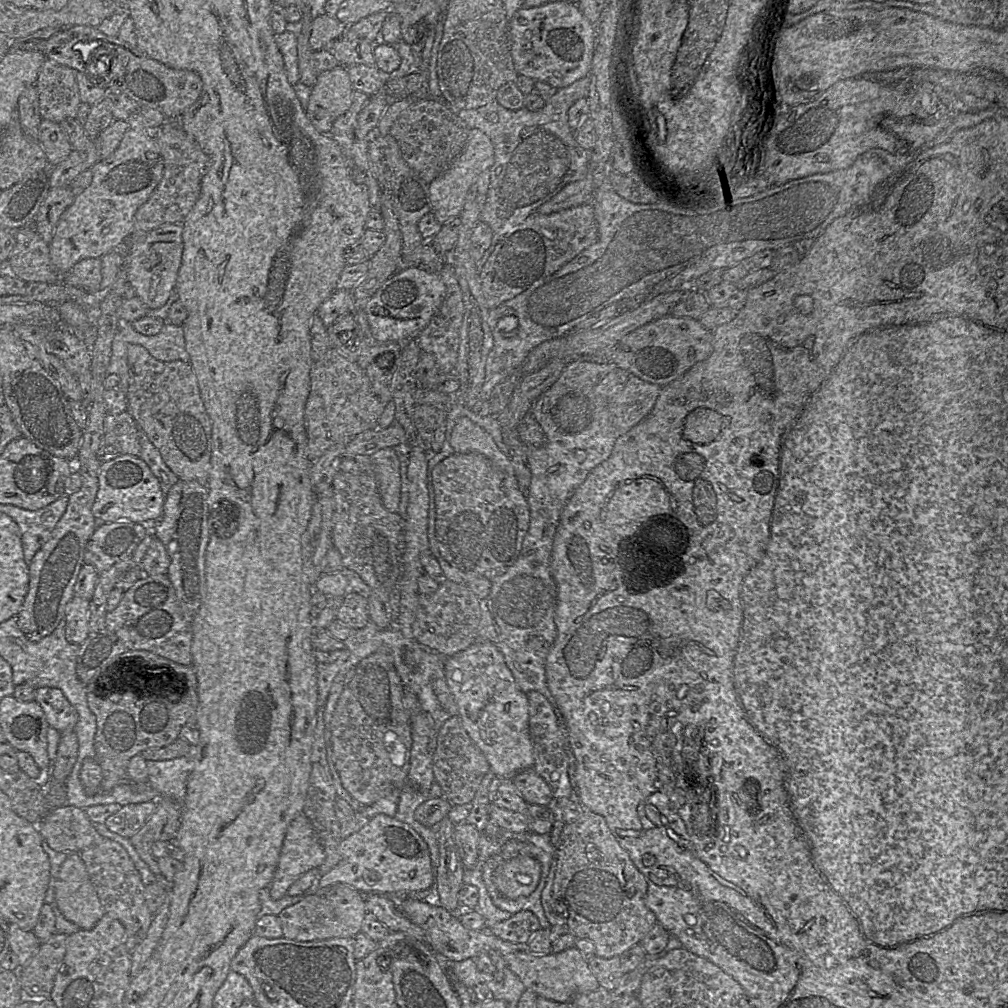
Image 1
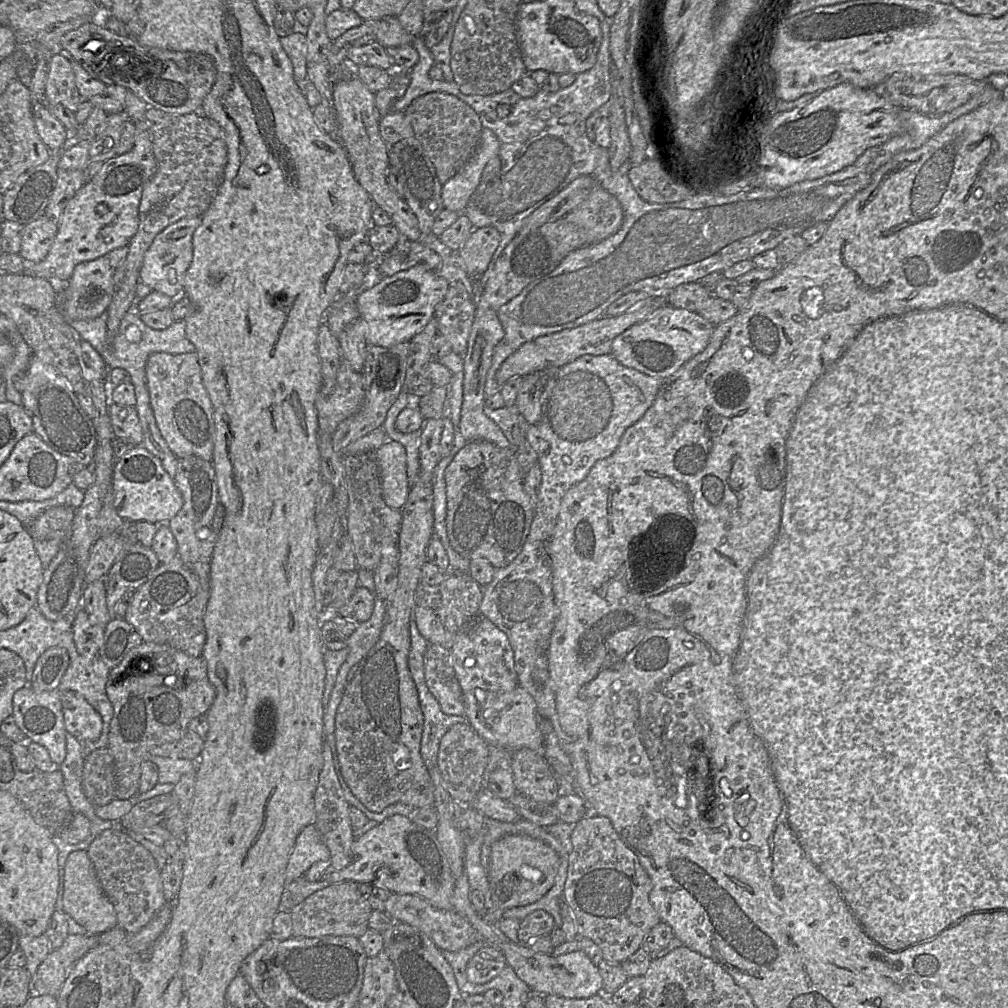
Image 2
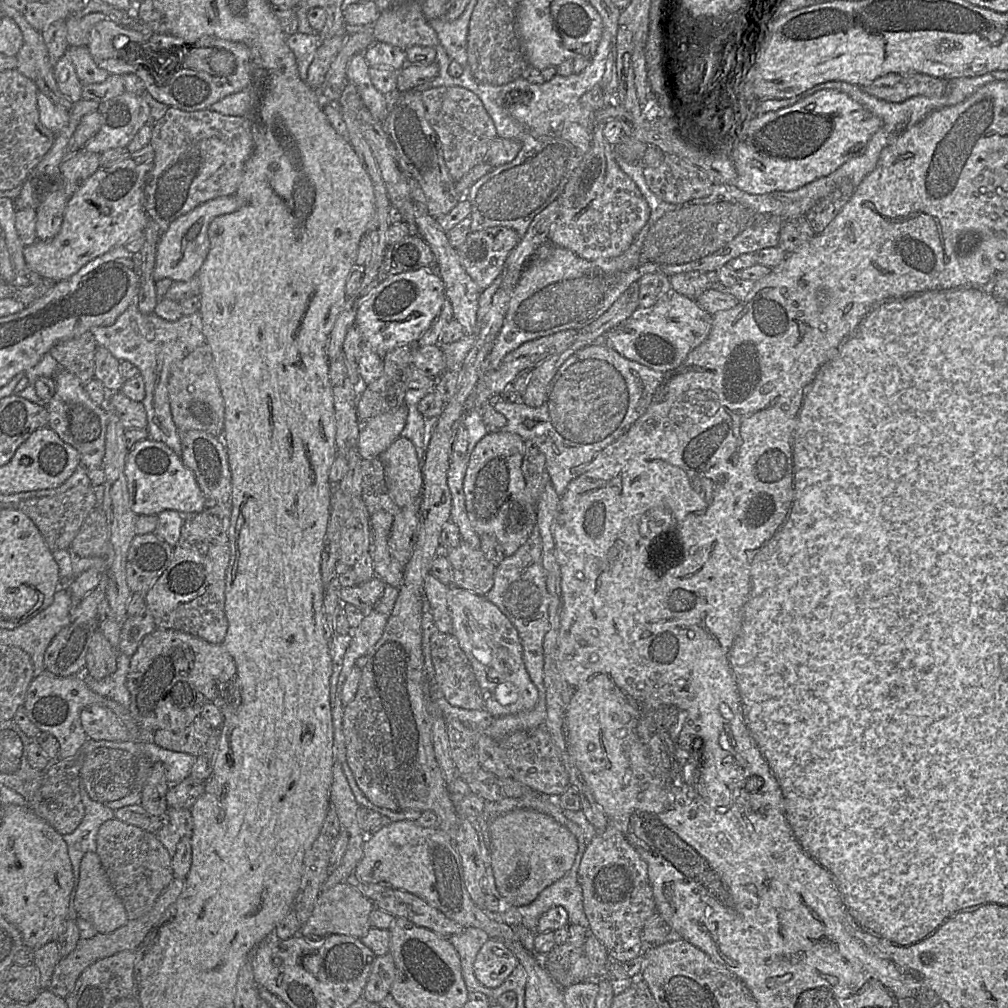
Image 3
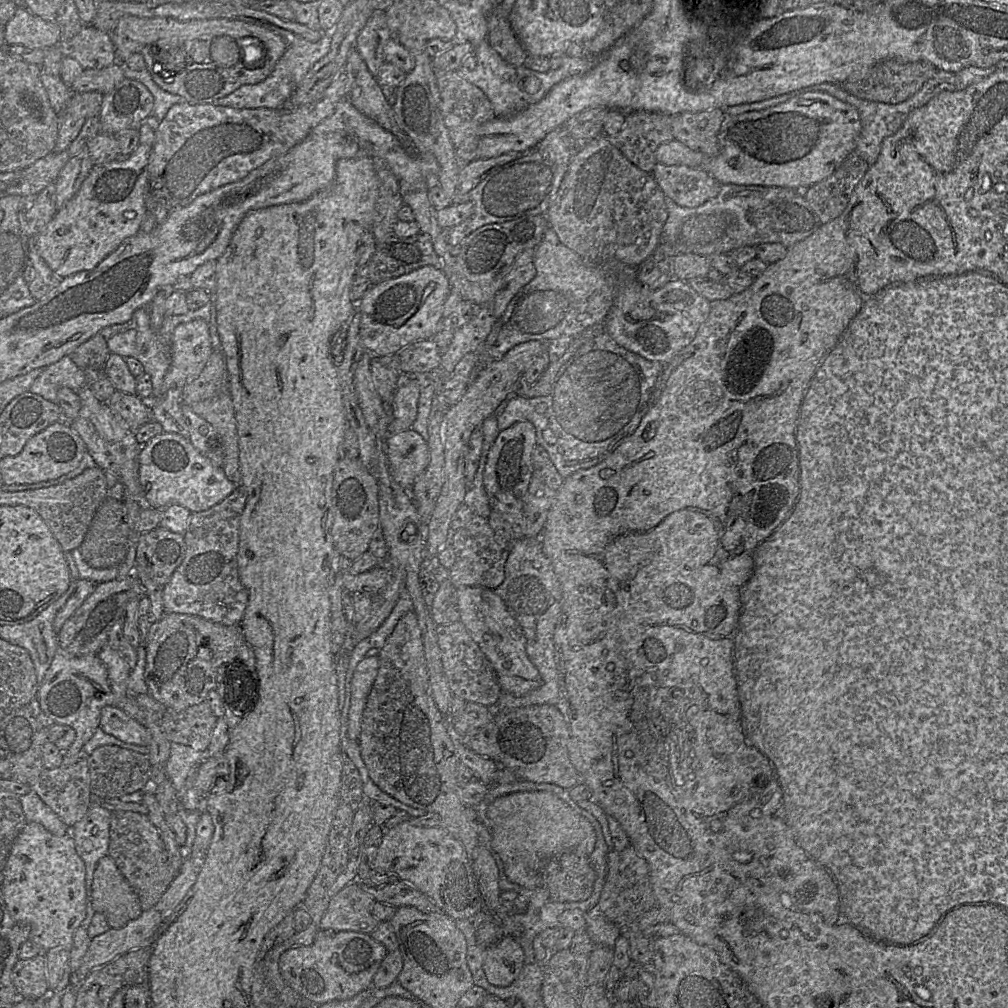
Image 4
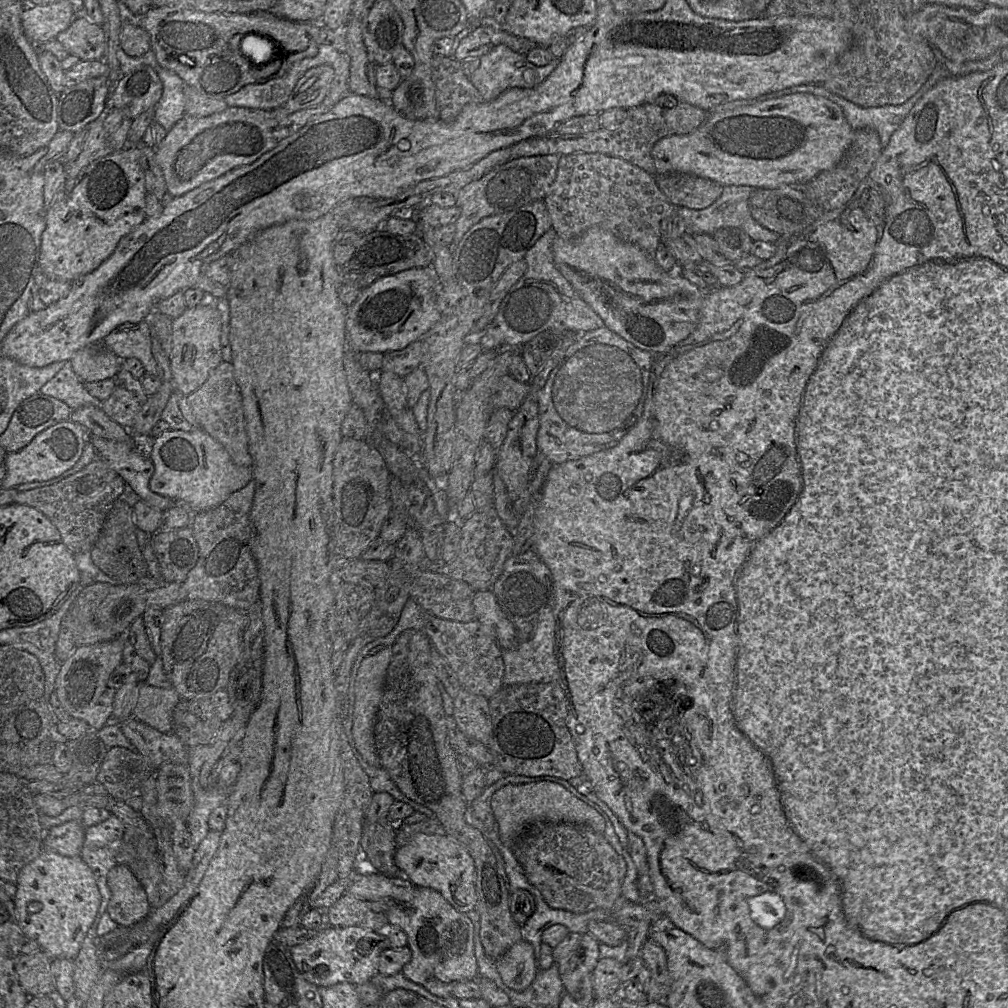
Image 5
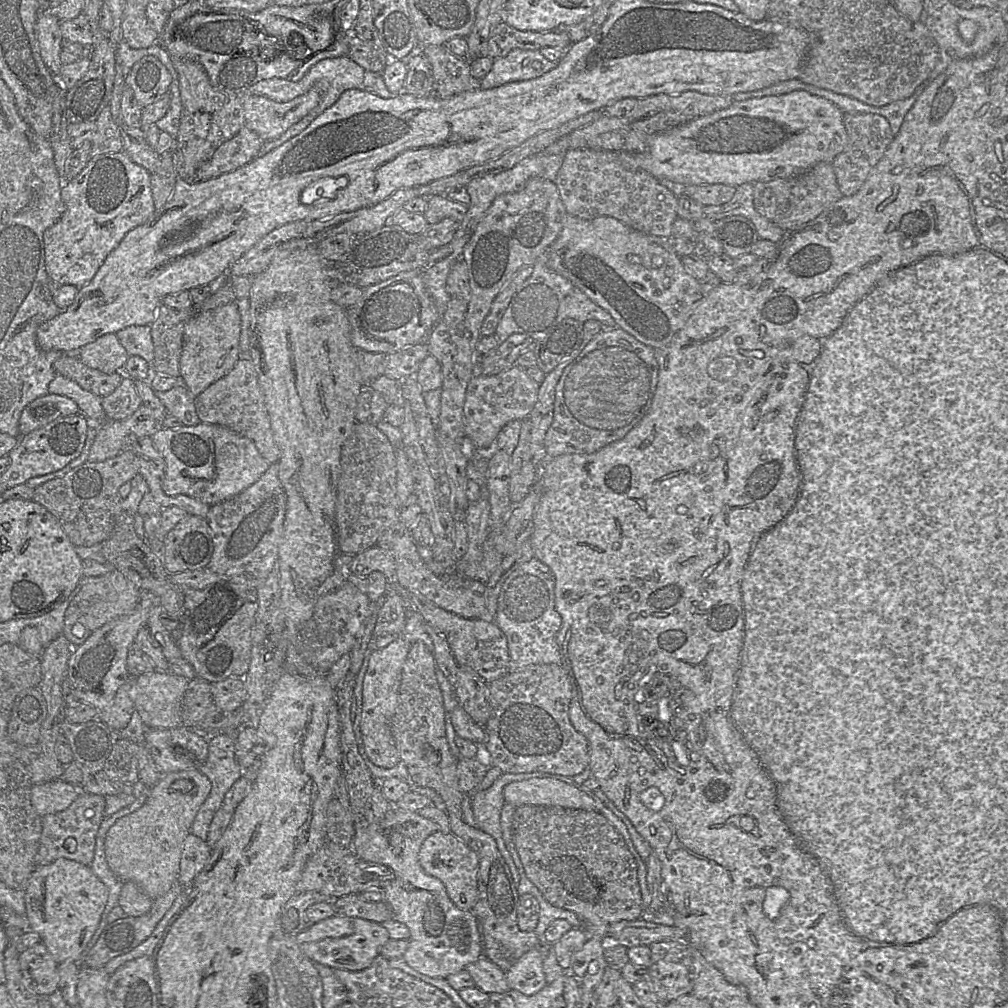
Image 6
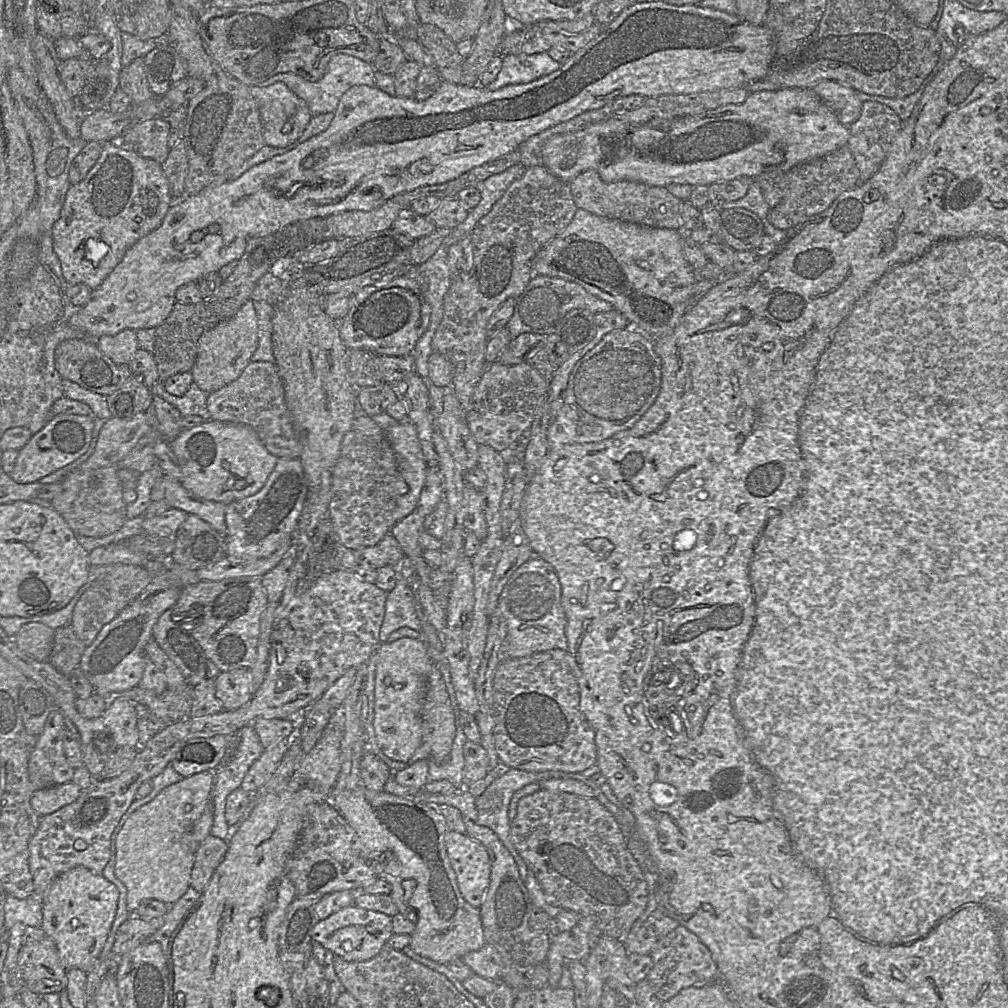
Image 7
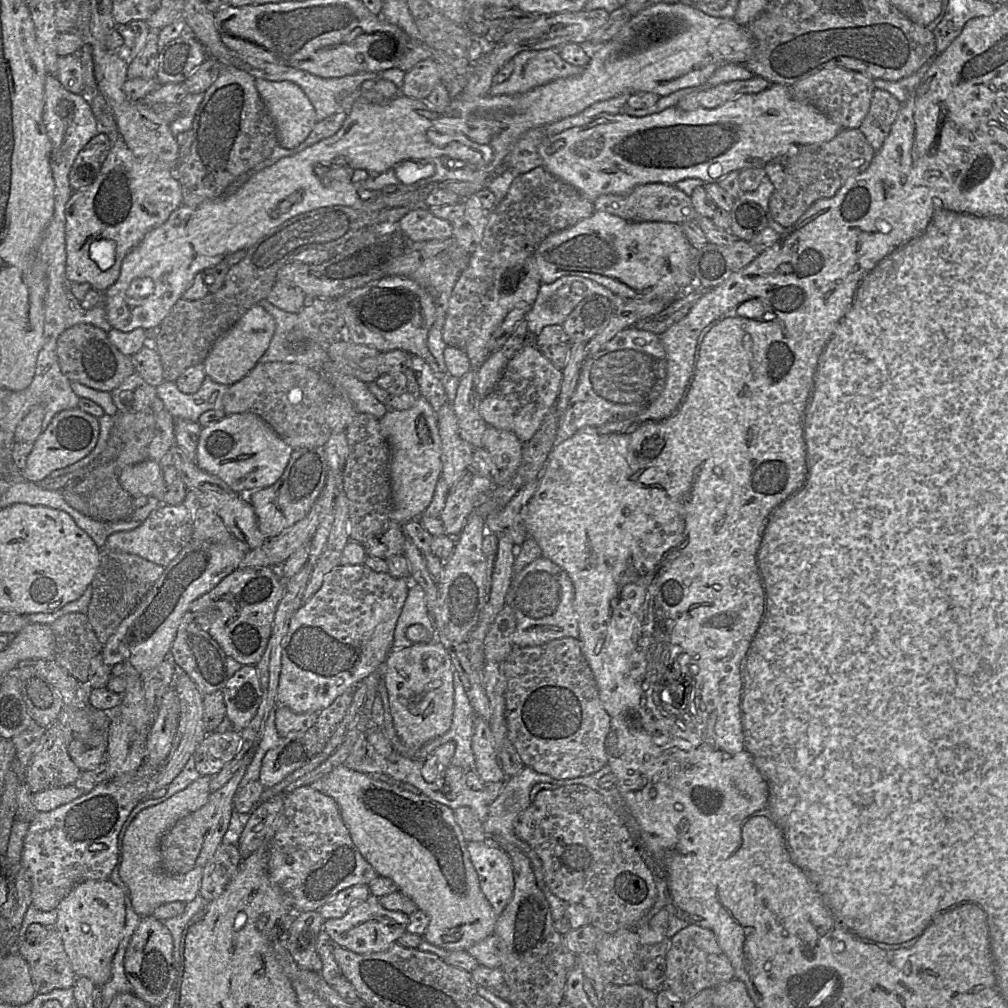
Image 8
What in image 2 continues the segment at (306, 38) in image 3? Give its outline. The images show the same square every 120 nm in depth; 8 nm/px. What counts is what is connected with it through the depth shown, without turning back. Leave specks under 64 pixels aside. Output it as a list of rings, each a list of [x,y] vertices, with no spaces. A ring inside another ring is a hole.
[[[295,20],[292,30],[293,33],[290,35],[280,37],[280,43],[291,60],[294,80],[299,84],[303,80],[307,80],[307,42],[305,36],[307,27]]]

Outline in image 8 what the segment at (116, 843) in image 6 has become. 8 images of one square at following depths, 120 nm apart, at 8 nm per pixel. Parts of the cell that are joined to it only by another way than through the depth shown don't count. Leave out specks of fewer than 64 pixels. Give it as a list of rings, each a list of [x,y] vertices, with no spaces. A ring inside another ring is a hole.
[[[200,776],[185,789],[165,801],[141,810],[129,824],[121,846],[119,877],[129,890],[132,908],[141,918],[152,916],[154,910],[170,902],[188,903],[198,894],[203,868],[196,867],[185,874],[169,875],[161,866],[160,840],[181,818],[204,806],[210,795],[211,776]]]

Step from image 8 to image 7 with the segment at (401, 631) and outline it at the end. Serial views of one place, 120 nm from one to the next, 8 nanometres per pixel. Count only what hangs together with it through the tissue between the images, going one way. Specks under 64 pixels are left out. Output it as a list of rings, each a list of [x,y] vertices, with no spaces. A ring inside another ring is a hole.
[[[399,576],[395,587],[388,592],[386,598],[385,616],[379,632],[381,643],[388,642],[388,636],[402,627],[422,631],[414,606],[414,595],[407,582]]]

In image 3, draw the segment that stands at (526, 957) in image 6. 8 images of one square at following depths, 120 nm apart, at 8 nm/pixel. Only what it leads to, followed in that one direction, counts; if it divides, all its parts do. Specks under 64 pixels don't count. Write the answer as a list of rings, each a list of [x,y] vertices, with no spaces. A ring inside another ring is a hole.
[[[489,939],[479,950],[473,970],[476,979],[487,988],[497,988],[519,964],[502,941]]]

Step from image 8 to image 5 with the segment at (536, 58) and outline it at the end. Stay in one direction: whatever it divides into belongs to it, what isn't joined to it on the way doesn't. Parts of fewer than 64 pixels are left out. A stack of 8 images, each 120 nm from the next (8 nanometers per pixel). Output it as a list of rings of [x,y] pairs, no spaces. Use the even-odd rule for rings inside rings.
[[[500,44],[492,48],[488,53],[480,57],[481,63],[477,70],[470,76],[470,81],[477,88],[484,101],[492,101],[496,99],[502,92],[509,88],[532,88],[542,83],[558,66],[560,59],[553,59],[545,66],[537,66],[530,63],[526,58],[526,54],[520,54],[504,44]],[[527,69],[531,69],[537,73],[534,82],[526,82],[523,74]]]

